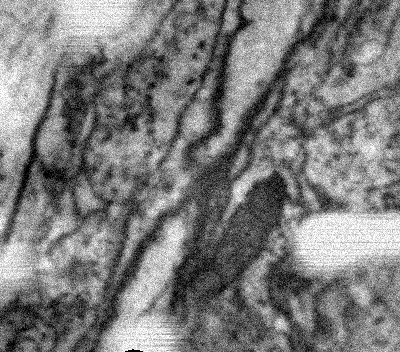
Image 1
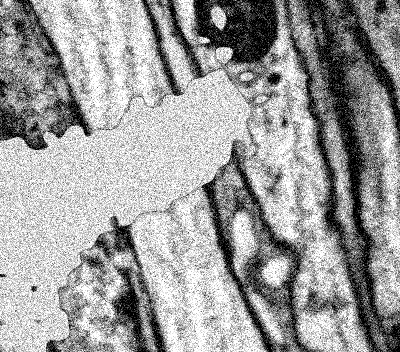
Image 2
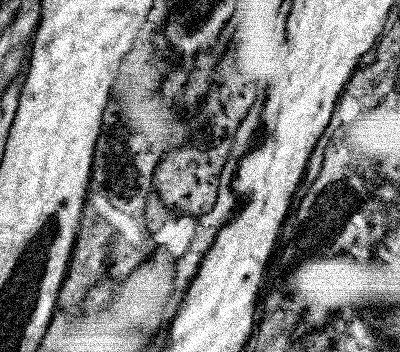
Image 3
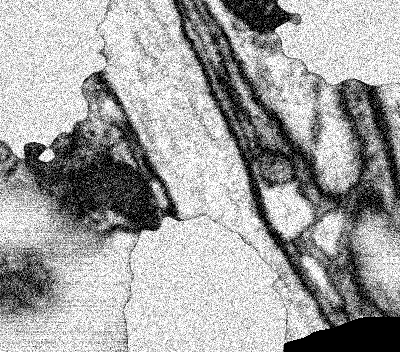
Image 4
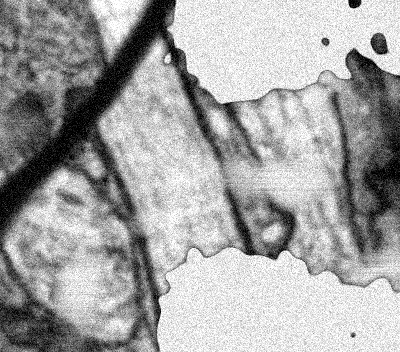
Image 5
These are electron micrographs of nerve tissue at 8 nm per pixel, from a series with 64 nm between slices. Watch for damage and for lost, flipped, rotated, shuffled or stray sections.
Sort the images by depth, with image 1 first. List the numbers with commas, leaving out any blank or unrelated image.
1, 3, 4, 2, 5

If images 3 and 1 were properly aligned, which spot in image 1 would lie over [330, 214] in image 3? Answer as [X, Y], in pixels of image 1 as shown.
[265, 202]

